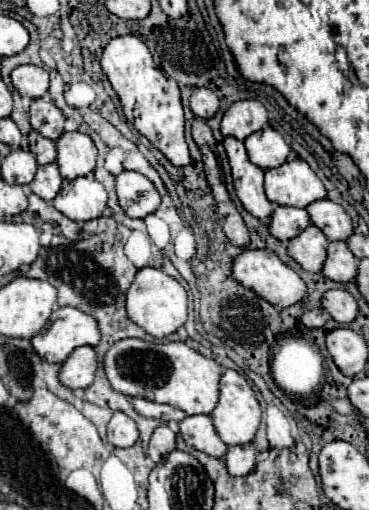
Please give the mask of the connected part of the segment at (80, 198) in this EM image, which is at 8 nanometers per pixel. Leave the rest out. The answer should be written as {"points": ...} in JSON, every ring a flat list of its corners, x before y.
{"points":[[94,177,66,179,52,205,72,221,90,221,106,209,106,189]]}

